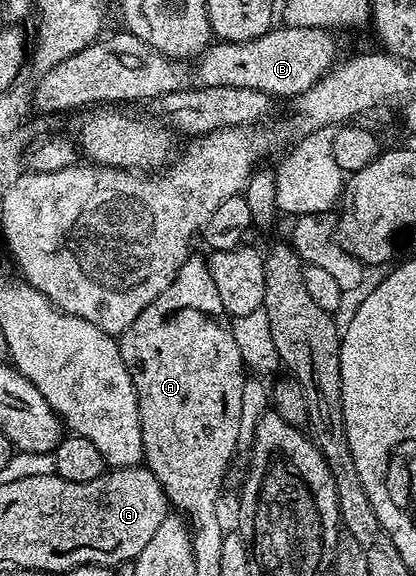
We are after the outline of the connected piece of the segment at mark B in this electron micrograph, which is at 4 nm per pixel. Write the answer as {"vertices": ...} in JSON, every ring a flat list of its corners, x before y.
{"vertices":[[273,26,269,32,251,41,210,43,196,61,196,83,203,87,251,87,257,91,266,92,267,95,274,98,280,98,280,96,296,98,307,90,311,90,311,86,315,86,315,82,319,82,319,78,323,78,328,74,330,68,334,67,335,61,338,59,338,57,336,58,337,44,329,37,332,35,323,28,280,27]]}

